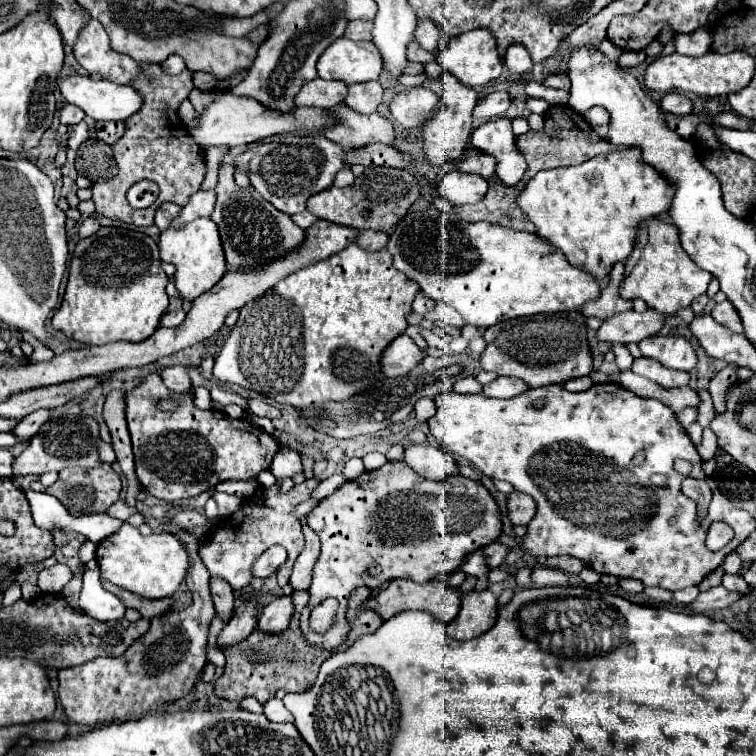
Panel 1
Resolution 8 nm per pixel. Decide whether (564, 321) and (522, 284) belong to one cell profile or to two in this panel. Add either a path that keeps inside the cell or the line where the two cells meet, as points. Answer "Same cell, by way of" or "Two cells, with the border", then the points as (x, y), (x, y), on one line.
Two cells, with the border (481, 330), (497, 325), (497, 322), (512, 320), (515, 318), (530, 316), (533, 314), (554, 314), (568, 311), (582, 313)

